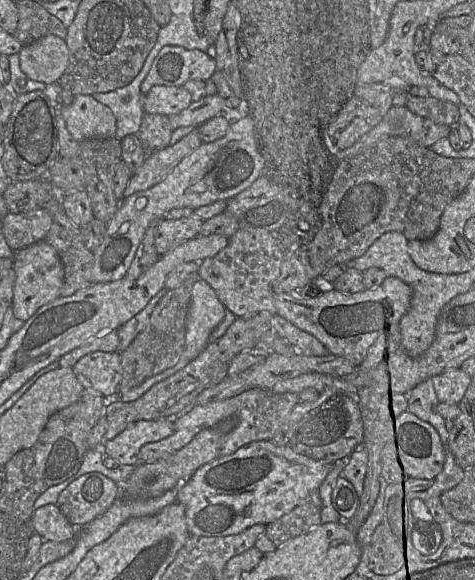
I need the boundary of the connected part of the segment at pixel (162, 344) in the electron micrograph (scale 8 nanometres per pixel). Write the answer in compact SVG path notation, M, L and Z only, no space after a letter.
M198 272L192 273L179 287L168 290L153 308L145 328L136 335L124 351L120 352L122 380L119 393L142 384L147 378L178 363L185 350L186 318L192 287L199 278Z

